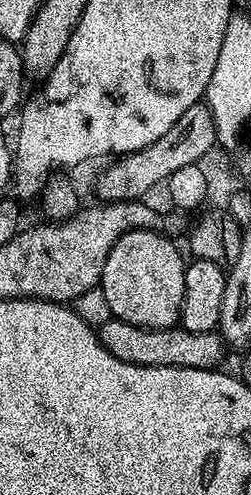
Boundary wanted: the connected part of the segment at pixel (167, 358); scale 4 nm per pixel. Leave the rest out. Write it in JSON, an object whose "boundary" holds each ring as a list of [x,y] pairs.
{"boundary":[[[107,318],[107,323],[100,327],[100,338],[110,348],[116,357],[122,361],[135,363],[141,367],[191,367],[192,369],[204,369],[212,371],[223,366],[222,358],[226,355],[228,344],[217,330],[205,331],[204,333],[192,333],[185,331],[180,325],[172,327],[141,327],[132,325],[123,319]]]}

